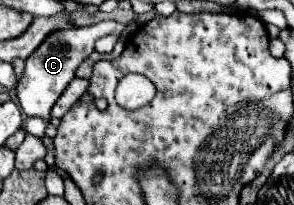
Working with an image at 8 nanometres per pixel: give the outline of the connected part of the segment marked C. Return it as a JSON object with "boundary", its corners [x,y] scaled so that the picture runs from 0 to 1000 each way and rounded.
{"boundary":[[[337,107],[316,127],[241,137],[241,146],[180,156],[173,176],[160,176],[160,195],[85,293],[85,351],[58,420],[58,488],[65,488],[78,556],[173,595],[180,507],[201,488],[201,468],[235,420],[235,400],[255,380],[262,322],[316,254],[323,195],[344,176],[364,176],[364,166],[412,166],[412,156],[452,166],[459,146],[446,146],[446,137],[432,137],[432,117],[405,117],[405,107]]]}

